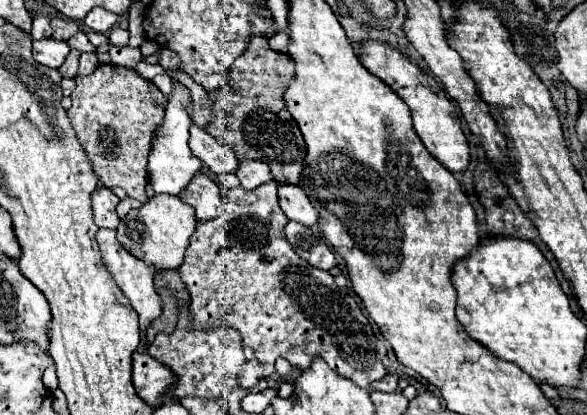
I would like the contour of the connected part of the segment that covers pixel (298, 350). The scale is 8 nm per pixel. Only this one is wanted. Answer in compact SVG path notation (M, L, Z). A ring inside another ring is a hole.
M273 181L273 183L265 185L265 187L257 187L257 191L245 191L243 187L227 189L227 193L225 193L225 213L223 213L221 217L215 217L215 219L197 223L197 229L195 229L195 233L191 235L191 243L189 243L187 251L185 251L185 259L183 259L181 267L179 267L181 281L185 283L185 287L187 287L189 295L191 295L191 311L193 311L193 317L195 317L193 327L201 327L201 329L203 329L203 327L219 327L219 325L223 325L225 321L231 323L231 327L235 327L235 329L241 333L243 343L255 349L255 359L259 359L259 361L265 365L265 377L269 377L269 375L275 371L273 365L275 365L275 359L277 359L277 357L285 357L291 365L295 365L295 367L299 367L299 369L307 369L307 367L311 365L313 357L319 353L319 355L327 361L327 365L329 365L333 371L337 371L337 373L349 377L355 385L359 385L359 387L363 387L363 389L369 389L375 381L381 381L381 379L387 375L387 369L385 369L385 365L383 365L383 359L385 359L385 355L387 355L387 347L385 347L385 345L379 341L379 337L373 333L373 327L371 327L369 319L363 315L359 303L357 303L347 291L341 291L341 289L335 285L333 275L331 275L331 273L325 273L325 271L321 271L321 269L317 269L317 267L313 267L313 265L309 265L309 263L305 263L305 259L301 259L301 257L295 253L295 249L291 247L291 243L289 243L287 237L285 237L285 225L289 223L289 219L287 219L287 215L285 215L285 213L281 211L281 207L279 207L277 189L279 189L279 183L277 183L277 181Z

